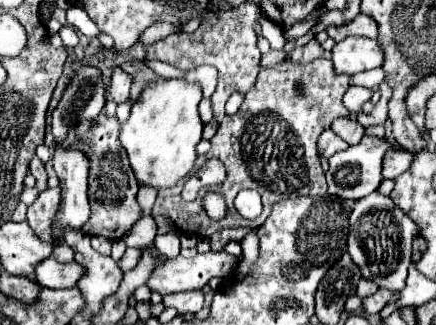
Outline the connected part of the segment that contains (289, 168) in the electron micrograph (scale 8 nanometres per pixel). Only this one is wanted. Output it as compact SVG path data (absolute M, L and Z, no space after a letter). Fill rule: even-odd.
M314 59L308 65L294 65L290 61L282 61L274 67L260 69L256 77L256 85L246 93L244 103L240 105L238 113L232 117L224 117L218 125L216 135L210 139L212 149L205 157L218 158L226 167L226 181L220 187L224 201L228 203L228 213L220 221L210 221L204 213L204 205L200 201L182 205L181 192L186 181L201 168L205 161L197 158L195 165L188 175L180 179L170 189L160 189L157 193L156 203L152 215L168 217L174 227L182 233L192 233L196 237L208 237L224 227L252 227L258 229L266 217L270 215L270 207L282 199L294 199L302 195L326 195L326 177L320 167L320 157L316 151L316 141L324 129L336 117L346 117L348 109L342 105L342 97L348 89L350 77L336 75L334 67L328 59ZM296 83L302 85L302 95L296 93ZM260 145L260 149L254 149ZM242 189L256 189L262 193L264 211L258 219L250 221L240 217L234 209L234 197Z

